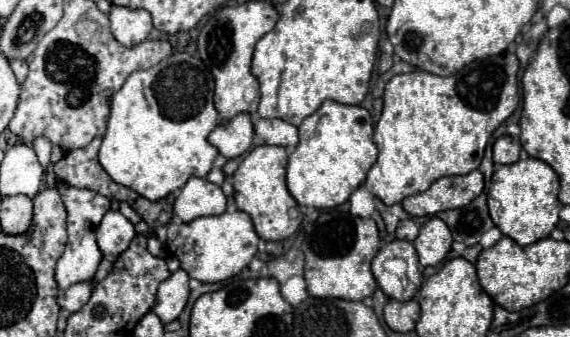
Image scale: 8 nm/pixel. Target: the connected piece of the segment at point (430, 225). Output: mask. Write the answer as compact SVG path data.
M431 218L419 232L417 240L413 242L421 266L437 266L445 260L453 244L453 236L449 226L441 218Z

